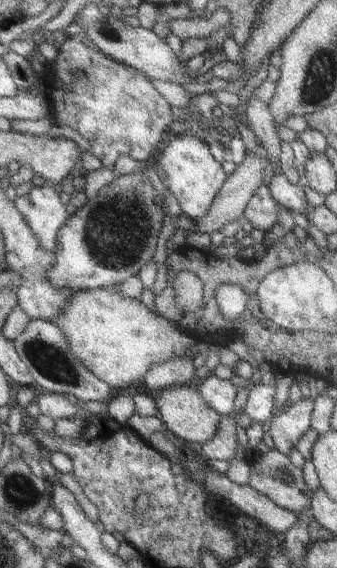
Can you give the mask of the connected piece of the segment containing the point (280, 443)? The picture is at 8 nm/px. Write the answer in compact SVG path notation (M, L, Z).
M301 398L276 413L267 427L276 451L289 456L296 449L302 435L311 428L313 411L314 401Z

